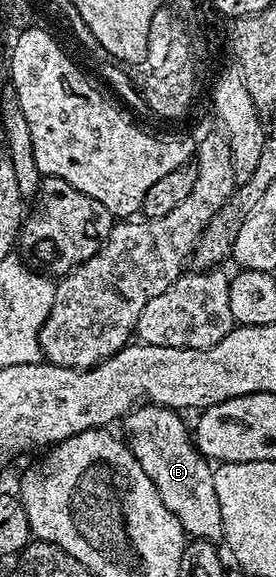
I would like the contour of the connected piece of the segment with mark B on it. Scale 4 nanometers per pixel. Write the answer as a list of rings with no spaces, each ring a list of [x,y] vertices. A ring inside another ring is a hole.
[[[137,406],[124,419],[129,434],[126,439],[168,511],[180,519],[182,530],[199,541],[218,543],[223,540],[223,535],[220,499],[216,499],[215,468],[195,447],[189,426],[181,417],[174,409]]]

